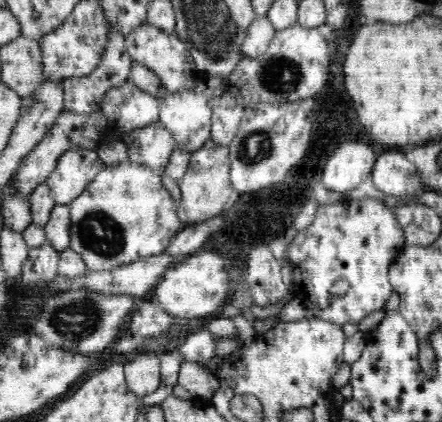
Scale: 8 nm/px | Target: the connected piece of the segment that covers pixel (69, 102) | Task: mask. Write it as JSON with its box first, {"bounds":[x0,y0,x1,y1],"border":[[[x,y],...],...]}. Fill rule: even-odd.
{"bounds":[62,26,133,116],"border":[[[110,26],[109,35],[105,37],[106,48],[102,52],[100,65],[86,76],[62,83],[62,87],[64,87],[63,110],[72,111],[72,114],[90,116],[91,112],[100,110],[101,101],[108,89],[112,88],[113,85],[120,85],[122,82],[129,80],[133,61],[127,55],[123,35],[123,30],[120,30],[119,26]]]}

